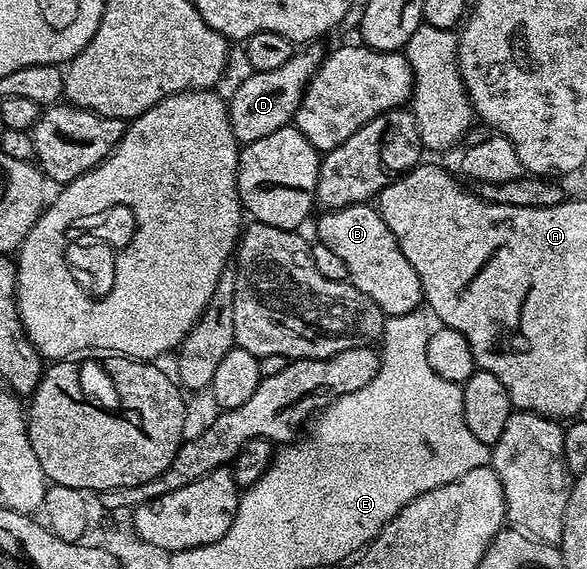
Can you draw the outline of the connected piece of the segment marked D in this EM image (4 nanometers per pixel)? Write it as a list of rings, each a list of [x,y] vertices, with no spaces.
[[[311,43],[300,48],[291,58],[289,63],[277,67],[274,71],[248,72],[248,77],[232,91],[229,96],[227,114],[233,127],[233,135],[240,146],[253,143],[253,139],[261,139],[272,131],[292,124],[295,112],[307,90],[307,84],[319,70],[325,56],[322,44]]]

